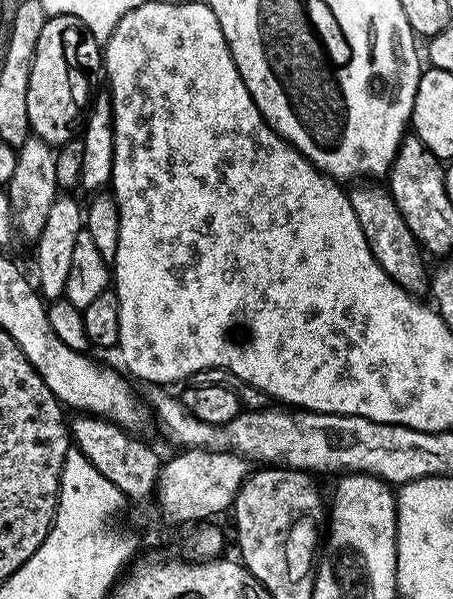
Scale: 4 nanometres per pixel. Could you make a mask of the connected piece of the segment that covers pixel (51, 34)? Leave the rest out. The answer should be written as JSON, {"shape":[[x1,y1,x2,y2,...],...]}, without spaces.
{"shape":[[54,16,49,18,46,28,42,28,42,36,38,40,34,64,30,68,28,110,32,134,53,148,65,146,81,133,90,106,88,74,80,63,84,41,87,43,89,38,82,20,74,16]]}

